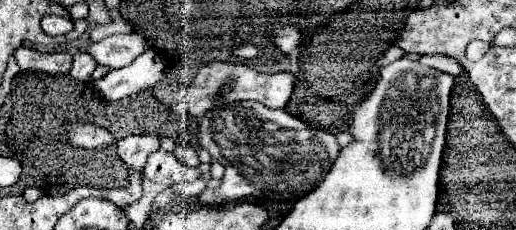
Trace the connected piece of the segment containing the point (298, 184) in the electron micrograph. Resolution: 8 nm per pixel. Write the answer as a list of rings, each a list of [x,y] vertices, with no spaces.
[[[232,102],[208,110],[198,122],[196,136],[200,146],[212,154],[212,160],[226,168],[222,184],[212,190],[212,202],[218,204],[248,196],[298,200],[326,178],[340,154],[334,134],[308,128],[286,110],[270,110],[260,102]]]

